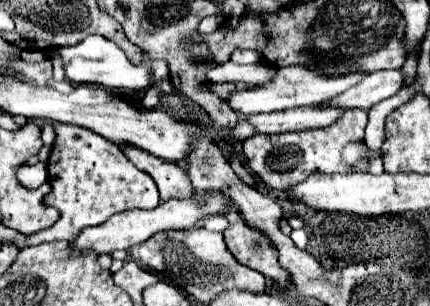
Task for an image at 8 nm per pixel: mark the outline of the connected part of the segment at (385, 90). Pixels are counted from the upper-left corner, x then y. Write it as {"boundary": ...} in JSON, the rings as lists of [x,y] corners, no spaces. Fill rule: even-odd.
{"boundary":[[[401,70],[371,72],[357,86],[345,90],[343,94],[337,94],[329,102],[325,102],[323,106],[343,108],[343,110],[349,110],[349,108],[369,110],[377,102],[397,94],[401,90],[401,80],[403,80]]]}

